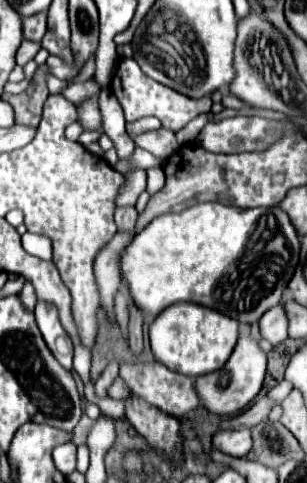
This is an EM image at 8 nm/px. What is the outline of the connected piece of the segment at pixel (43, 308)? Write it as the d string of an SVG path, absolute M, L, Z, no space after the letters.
M36 303L34 309L38 329L52 351L52 355L58 359L58 363L72 371L72 355L74 355L74 345L70 335L64 331L60 319L58 319L58 307L52 303Z

